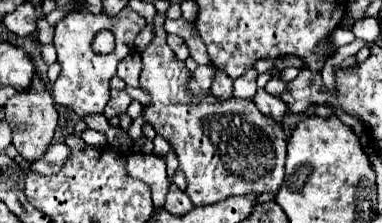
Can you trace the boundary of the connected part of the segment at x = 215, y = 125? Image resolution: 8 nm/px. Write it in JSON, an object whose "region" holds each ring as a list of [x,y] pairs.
{"region":[[[156,16],[156,36],[142,52],[140,88],[150,94],[150,104],[144,106],[142,112],[144,122],[164,136],[176,152],[170,152],[166,158],[170,182],[180,162],[180,170],[188,182],[186,194],[194,206],[208,206],[230,196],[276,194],[284,182],[284,124],[276,124],[276,120],[264,116],[252,100],[224,100],[216,98],[212,92],[192,94],[188,90],[188,78],[192,78],[192,72],[182,60],[176,60],[176,54],[168,48],[162,24],[164,16]]]}

